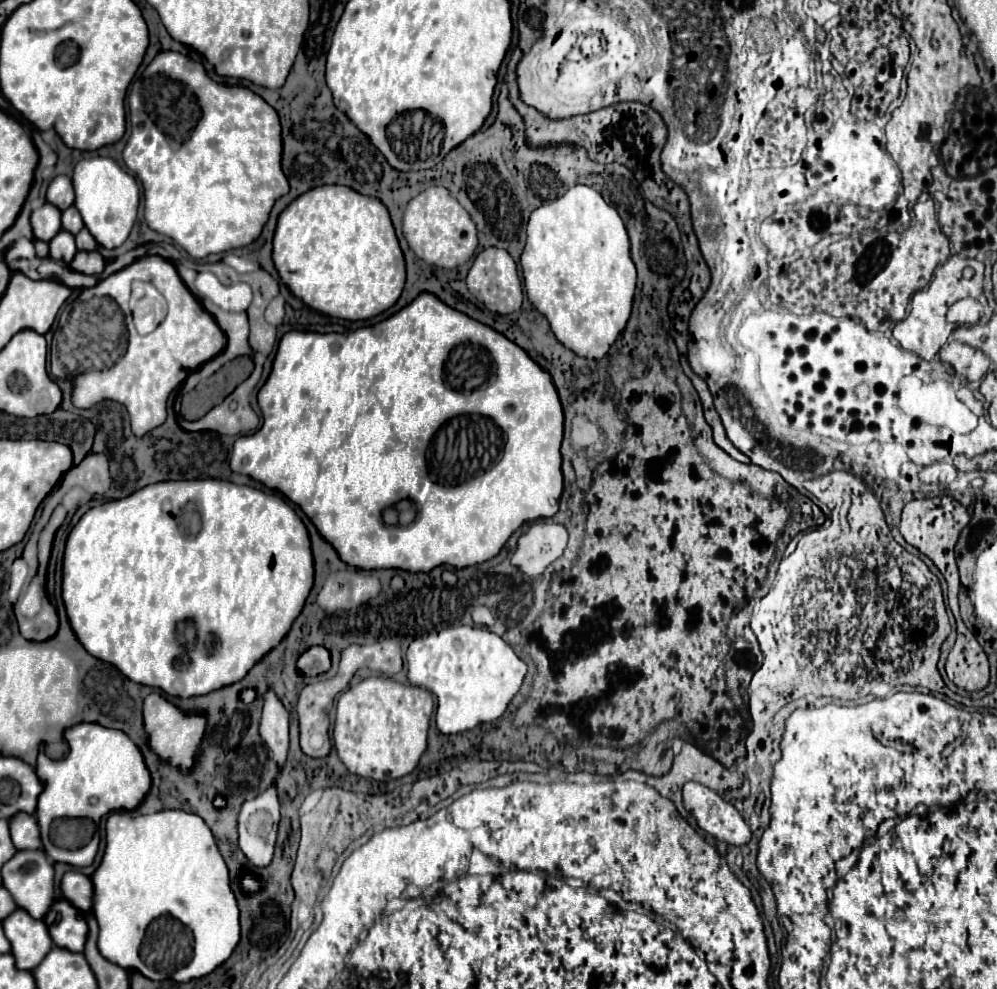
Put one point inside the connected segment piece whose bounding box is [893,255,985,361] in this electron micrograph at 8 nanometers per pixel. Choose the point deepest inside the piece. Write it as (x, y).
(925, 329)

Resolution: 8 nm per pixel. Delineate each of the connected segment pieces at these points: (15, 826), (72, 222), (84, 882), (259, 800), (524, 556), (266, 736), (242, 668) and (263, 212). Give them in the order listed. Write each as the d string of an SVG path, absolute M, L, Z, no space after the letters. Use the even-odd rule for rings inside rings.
M13 815L9 821L11 839L17 849L39 849L41 837L35 815Z
M69 207L63 211L63 229L77 235L81 229L83 229L83 219L81 219L81 213L75 209L75 207Z
M75 871L65 873L63 881L61 881L61 891L63 891L63 897L69 903L73 903L79 911L87 913L91 909L91 905L93 905L93 883L83 873L75 873Z
M275 783L261 795L245 801L239 811L239 849L255 867L267 867L273 857L279 825L279 799Z
M533 523L517 541L517 551L511 557L515 569L527 577L539 577L567 545L567 529L559 523Z
M273 691L265 695L259 733L263 741L269 745L269 749L273 751L273 759L277 767L283 767L289 749L289 713Z
M181 479L165 481L143 487L125 499L115 499L101 503L89 509L79 523L73 527L73 533L67 539L65 557L63 557L63 601L67 607L69 623L81 641L81 645L97 659L115 665L125 677L135 683L159 687L173 697L195 697L207 695L209 691L233 685L241 681L249 669L277 643L287 635L289 627L301 613L305 599L313 587L313 551L305 523L289 507L289 503L275 495L249 485L237 485L221 479ZM209 635L215 639L213 647L207 649Z
M161 51L147 65L147 69L141 73L141 77L131 83L129 113L131 113L131 137L129 137L129 141L127 141L125 149L123 149L123 161L139 177L139 181L143 185L145 219L147 219L147 225L153 231L171 237L193 259L203 259L203 257L207 257L211 253L223 253L223 251L229 251L229 249L235 249L235 247L245 247L249 243L253 243L261 235L261 229L269 219L273 203L279 197L289 193L289 183L287 183L287 179L285 179L285 175L281 171L281 125L279 125L279 115L265 99L261 99L259 95L255 95L247 87L225 85L225 83L213 81L207 75L203 63L197 63L187 55L181 55L177 51Z

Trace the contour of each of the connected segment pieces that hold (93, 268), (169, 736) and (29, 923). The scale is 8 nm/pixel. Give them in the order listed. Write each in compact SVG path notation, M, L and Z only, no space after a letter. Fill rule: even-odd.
M79 251L71 261L71 269L87 275L99 275L105 269L105 259L99 251Z
M151 693L145 697L145 703L143 703L143 719L145 719L147 737L149 737L149 747L153 749L153 753L157 753L161 759L169 761L171 765L179 767L181 771L189 771L189 767L193 767L195 751L197 751L203 731L205 731L205 717L203 715L185 715L173 703L163 699L159 693Z
M15 909L3 921L3 929L11 941L11 953L19 969L35 969L53 947L45 923L41 919L33 919L25 909Z

